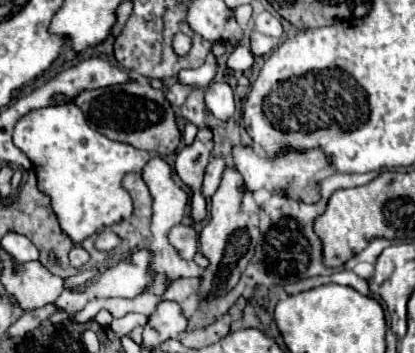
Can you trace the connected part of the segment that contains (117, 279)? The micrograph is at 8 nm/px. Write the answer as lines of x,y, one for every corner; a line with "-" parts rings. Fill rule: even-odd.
140,249
136,253
132,253
128,259
120,261
116,267
108,267
106,271
100,273
100,277
92,283
88,283
86,287
78,289
78,291
66,291
62,293
58,299
56,299
56,307
60,311
68,311
68,313
74,313
74,311
80,311
88,301
92,299
110,299
110,297
122,297
122,299
132,299
136,295
140,295
142,291
148,289
148,285
154,281
154,273
150,269
150,263
154,259
154,253
150,249

